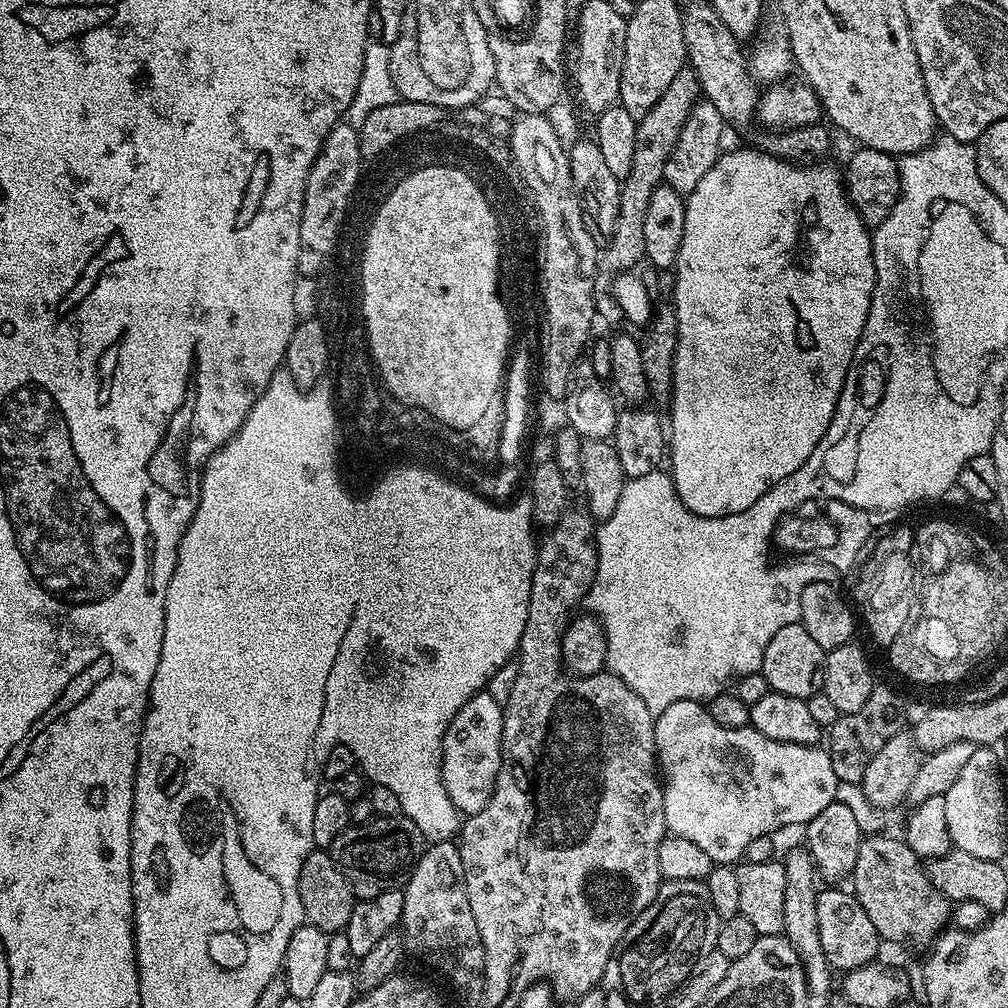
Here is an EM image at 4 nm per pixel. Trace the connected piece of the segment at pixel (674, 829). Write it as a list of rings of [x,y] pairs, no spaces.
[[[699,700],[674,702],[658,713],[655,722],[656,758],[662,773],[668,832],[696,843],[705,854],[710,854],[713,865],[735,865],[754,838],[772,836],[783,824],[806,826],[835,801],[838,781],[823,747],[774,742],[774,738],[766,738],[751,726],[718,726]]]

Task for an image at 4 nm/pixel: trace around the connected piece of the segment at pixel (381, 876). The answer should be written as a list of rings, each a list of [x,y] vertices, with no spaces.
[[[402,814],[399,816],[376,816],[364,824],[352,824],[344,828],[342,834],[338,834],[338,838],[334,838],[330,855],[340,873],[348,879],[353,896],[357,900],[369,900],[391,888],[400,888],[411,876],[412,869],[420,861],[425,847],[426,841],[422,830],[418,830],[418,826],[414,826],[414,822],[410,822],[410,818],[406,818]]]

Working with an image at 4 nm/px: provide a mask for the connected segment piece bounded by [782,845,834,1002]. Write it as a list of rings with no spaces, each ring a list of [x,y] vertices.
[[[800,845],[789,850],[782,863],[786,870],[785,909],[783,911],[783,935],[794,946],[795,952],[804,967],[809,997],[816,996],[821,1002],[829,999],[828,991],[832,988],[833,969],[828,967],[826,953],[822,950],[822,942],[818,939],[818,906],[816,893],[818,891],[818,873],[816,864],[807,847]]]

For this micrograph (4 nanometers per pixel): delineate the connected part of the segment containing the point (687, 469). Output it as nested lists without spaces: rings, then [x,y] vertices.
[[[736,148],[733,152],[724,150],[721,151],[719,158],[714,162],[714,166],[710,166],[710,170],[706,170],[706,175],[703,176],[702,182],[698,182],[698,186],[694,186],[694,190],[686,198],[684,206],[686,210],[686,230],[682,230],[682,246],[678,250],[678,258],[674,269],[674,275],[676,275],[674,307],[678,318],[678,346],[674,354],[672,398],[670,401],[670,409],[672,408],[672,428],[670,424],[670,464],[672,460],[672,468],[670,467],[670,475],[672,485],[676,487],[676,497],[691,512],[699,516],[729,516],[754,506],[754,502],[758,502],[758,498],[762,498],[762,494],[766,494],[776,484],[780,484],[786,478],[790,478],[790,474],[794,474],[794,470],[798,470],[804,465],[806,458],[810,458],[810,454],[814,454],[818,442],[824,437],[830,422],[834,418],[836,403],[842,394],[842,386],[846,382],[846,374],[852,365],[854,350],[858,346],[858,342],[862,338],[862,330],[866,326],[866,314],[870,314],[870,302],[874,294],[876,275],[874,274],[874,258],[872,257],[872,232],[868,225],[864,223],[863,218],[858,215],[856,209],[853,208],[851,202],[848,201],[848,192],[844,189],[844,177],[841,169],[839,167],[831,168],[830,165],[824,163],[828,162],[812,162],[807,166],[797,166],[795,163],[773,156],[771,151],[768,150],[764,150],[764,152],[759,152],[756,148]]]

